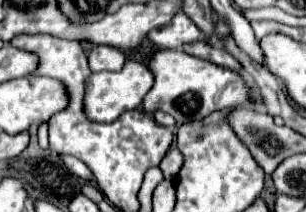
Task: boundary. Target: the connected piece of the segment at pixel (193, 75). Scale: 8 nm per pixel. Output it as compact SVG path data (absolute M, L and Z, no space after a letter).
M159 49L145 63L155 77L155 83L141 103L143 111L145 113L155 113L155 111L169 113L177 121L177 125L185 121L193 121L193 119L203 119L215 109L239 107L249 101L247 99L249 87L243 75L223 69L219 65L213 65L209 61L203 61L199 57L193 57L185 53L183 49L177 49L177 51Z

